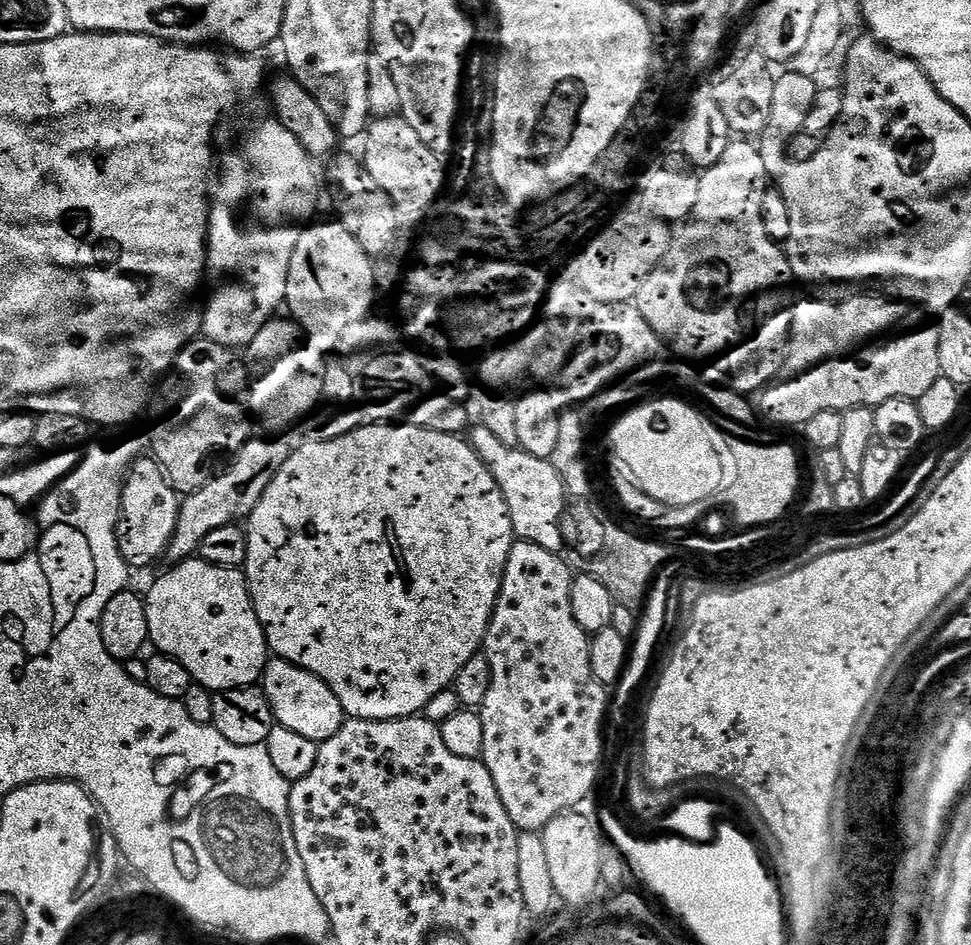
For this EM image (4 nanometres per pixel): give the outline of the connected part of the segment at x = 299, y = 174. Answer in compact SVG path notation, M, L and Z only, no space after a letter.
M264 120L237 148L223 153L218 168L218 179L208 206L208 267L210 280L216 283L212 297L202 308L202 336L218 346L233 350L247 349L250 342L277 315L286 301L286 282L290 274L290 258L294 258L294 246L302 229L313 219L316 203L320 200L322 172L316 169L317 157L311 156L282 126L279 120Z

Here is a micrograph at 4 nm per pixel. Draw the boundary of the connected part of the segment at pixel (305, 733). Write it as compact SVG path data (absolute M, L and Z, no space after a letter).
M279 658L268 661L262 677L262 687L270 702L272 719L279 727L294 730L294 734L302 734L302 738L310 738L323 742L334 738L345 722L344 711L334 698L334 690L326 682L322 682L314 674L294 666Z

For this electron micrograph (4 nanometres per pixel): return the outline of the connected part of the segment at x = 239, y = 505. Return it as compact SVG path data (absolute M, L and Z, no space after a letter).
M274 438L249 439L240 451L231 457L232 465L220 477L209 479L200 490L187 495L181 503L179 517L166 556L172 562L179 562L195 557L200 551L202 538L222 526L247 521L248 516L258 506L258 498L266 494L266 486L274 482L274 474L282 470L290 451L289 445L276 442Z

